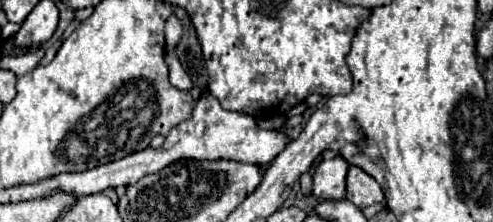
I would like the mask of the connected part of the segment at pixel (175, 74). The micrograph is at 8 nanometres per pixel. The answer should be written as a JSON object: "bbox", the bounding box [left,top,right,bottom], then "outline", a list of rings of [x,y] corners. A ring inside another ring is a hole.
{"bbox":[165,52,193,90],"outline":[[[167,52],[165,54],[165,62],[167,62],[167,66],[169,66],[169,78],[171,78],[171,84],[175,86],[175,88],[179,88],[179,90],[191,90],[193,88],[193,82],[191,82],[191,78],[187,76],[187,72],[183,70],[183,66],[181,66],[181,62],[179,62],[179,58],[175,56],[175,52]]]}

